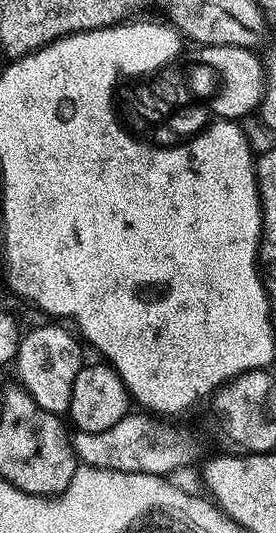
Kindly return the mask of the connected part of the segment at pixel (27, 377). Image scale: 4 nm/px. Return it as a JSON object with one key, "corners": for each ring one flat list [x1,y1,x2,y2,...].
{"corners":[[54,325,58,326,38,326,35,330,27,329,23,333,16,359,19,378,17,381,23,390,30,393,32,400,40,404,40,408,62,416,69,411,72,384,76,384,76,376,82,371,84,359,82,359,82,350,78,347,79,339,62,327,65,325]]}

